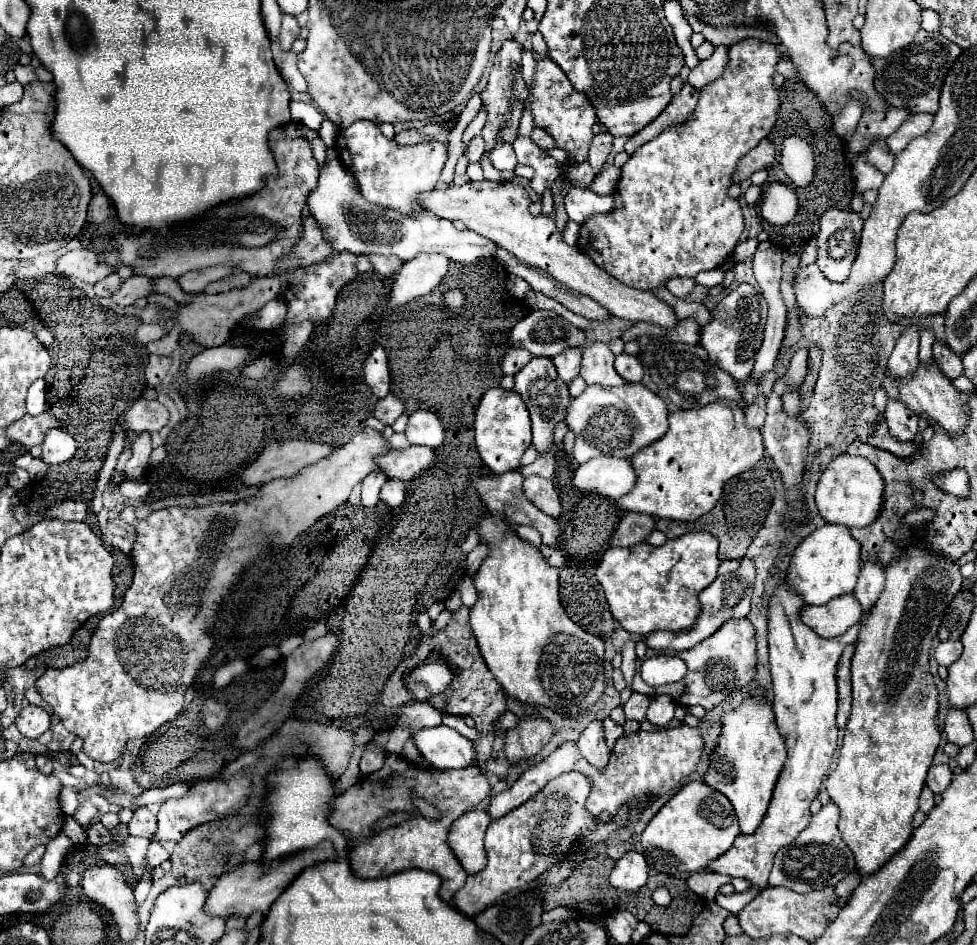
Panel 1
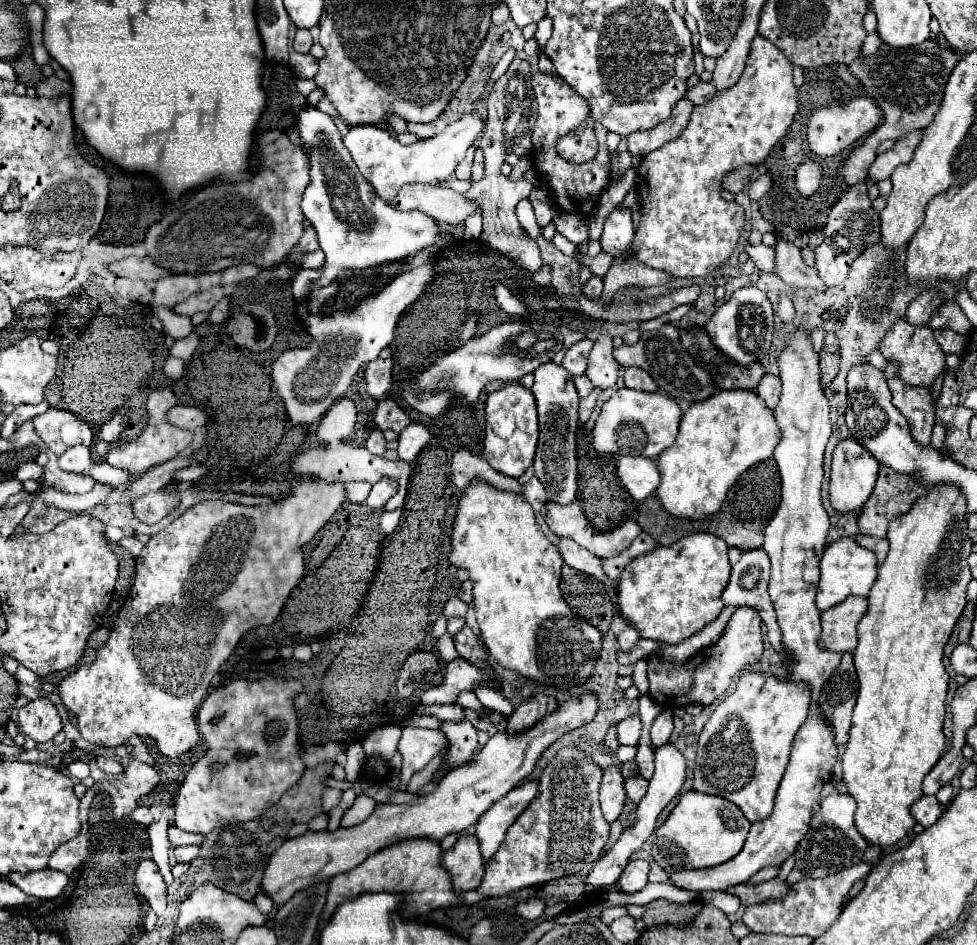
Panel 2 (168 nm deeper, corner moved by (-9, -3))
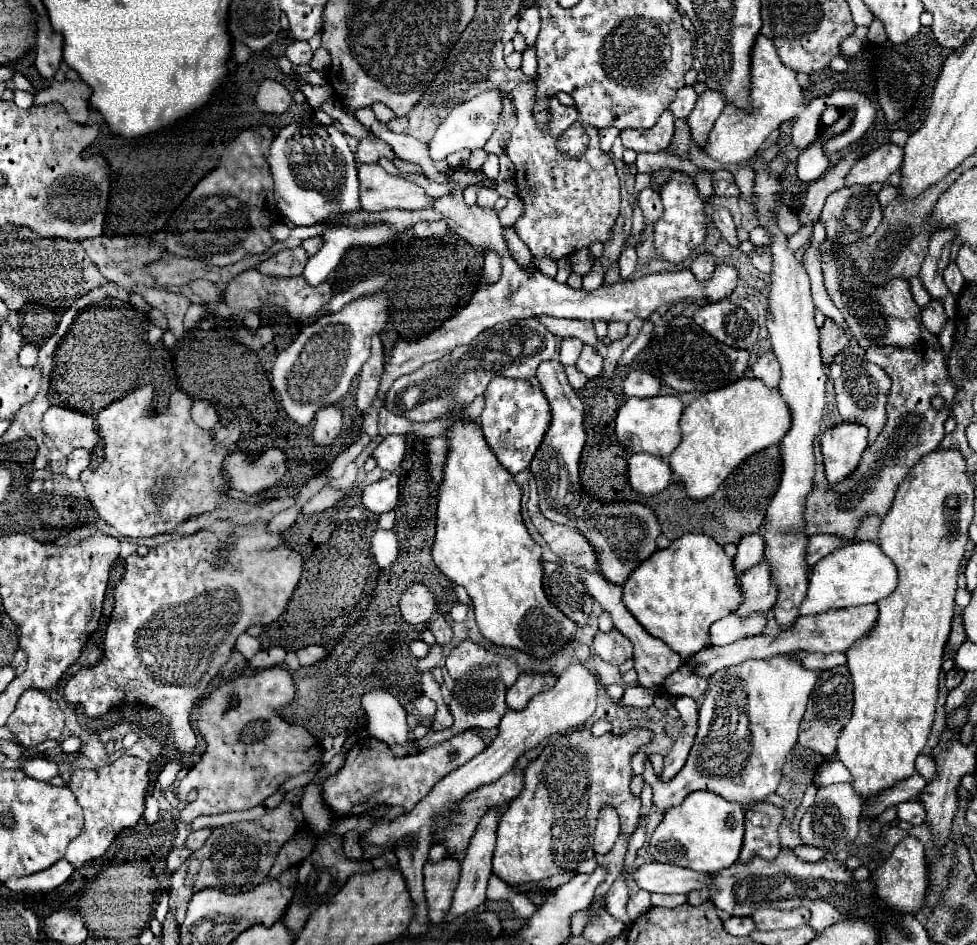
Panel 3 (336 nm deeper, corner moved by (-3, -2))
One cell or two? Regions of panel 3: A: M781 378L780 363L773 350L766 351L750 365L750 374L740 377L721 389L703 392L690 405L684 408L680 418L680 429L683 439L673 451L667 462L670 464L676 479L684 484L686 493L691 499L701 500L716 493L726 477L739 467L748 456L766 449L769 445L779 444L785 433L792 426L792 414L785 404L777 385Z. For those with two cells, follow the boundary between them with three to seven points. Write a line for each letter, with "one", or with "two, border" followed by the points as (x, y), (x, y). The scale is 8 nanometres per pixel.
A: two, border (749, 374), (759, 377), (768, 386), (776, 388)

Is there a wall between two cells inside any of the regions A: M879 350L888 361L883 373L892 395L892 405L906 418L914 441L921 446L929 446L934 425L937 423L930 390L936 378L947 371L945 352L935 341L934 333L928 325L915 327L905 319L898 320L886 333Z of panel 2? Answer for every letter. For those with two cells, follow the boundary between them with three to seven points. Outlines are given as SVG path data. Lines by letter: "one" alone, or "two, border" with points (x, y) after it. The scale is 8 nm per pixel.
A: two, border (888, 361), (896, 366), (897, 375), (906, 384), (926, 388), (929, 391)

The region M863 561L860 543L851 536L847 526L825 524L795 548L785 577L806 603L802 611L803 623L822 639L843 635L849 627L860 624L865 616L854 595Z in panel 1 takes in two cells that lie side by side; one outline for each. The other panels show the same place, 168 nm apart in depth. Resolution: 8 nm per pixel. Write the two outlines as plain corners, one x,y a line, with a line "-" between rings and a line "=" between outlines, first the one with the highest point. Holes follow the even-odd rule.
825,524
824,527
814,531
813,534
809,535
795,548
785,577
787,577
792,589
801,594
806,605
826,605
834,597
854,593
863,561
860,556
860,543
851,536
850,528
835,524
=
854,593
834,597
826,605
806,605
802,620
822,639
843,635
849,627
860,624
865,616

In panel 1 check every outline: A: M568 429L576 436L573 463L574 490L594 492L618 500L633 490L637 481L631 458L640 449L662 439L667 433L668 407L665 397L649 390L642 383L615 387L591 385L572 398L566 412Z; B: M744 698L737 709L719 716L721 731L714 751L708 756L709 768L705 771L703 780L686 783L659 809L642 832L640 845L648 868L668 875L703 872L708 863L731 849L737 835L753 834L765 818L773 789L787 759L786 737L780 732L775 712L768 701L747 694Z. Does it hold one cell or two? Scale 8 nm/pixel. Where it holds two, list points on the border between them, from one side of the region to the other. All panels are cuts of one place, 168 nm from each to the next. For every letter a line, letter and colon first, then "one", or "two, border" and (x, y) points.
A: two, border (630, 458), (604, 454), (575, 464)
B: two, border (701, 781), (722, 792), (732, 804), (740, 833)

